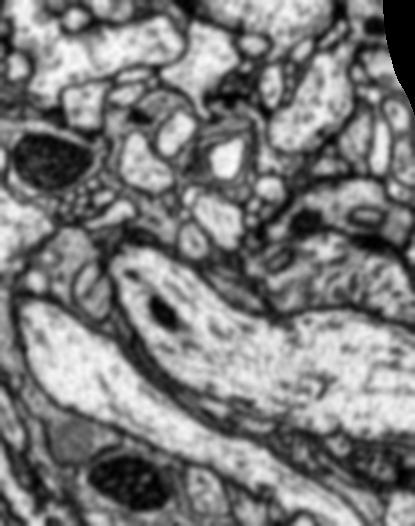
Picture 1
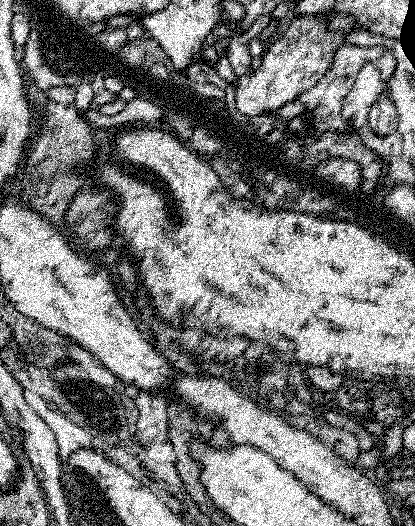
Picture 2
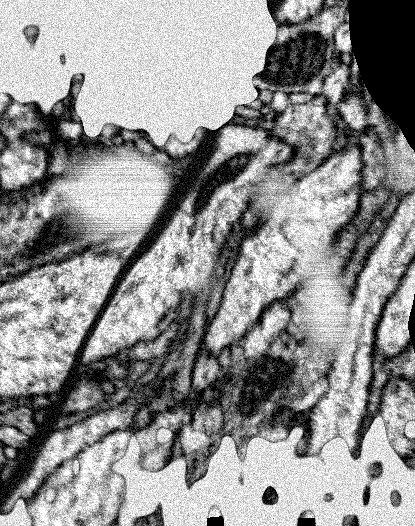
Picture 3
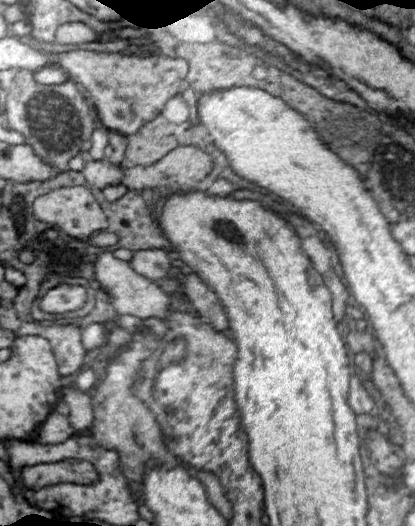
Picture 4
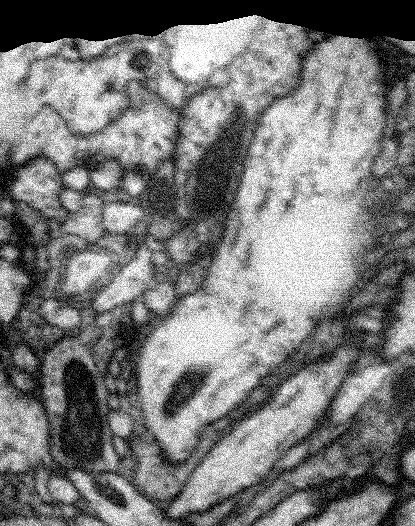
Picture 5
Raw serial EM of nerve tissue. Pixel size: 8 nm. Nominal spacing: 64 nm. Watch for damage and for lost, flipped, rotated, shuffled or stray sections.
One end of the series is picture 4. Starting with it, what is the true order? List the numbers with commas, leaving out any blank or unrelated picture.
4, 1, 2, 3, 5

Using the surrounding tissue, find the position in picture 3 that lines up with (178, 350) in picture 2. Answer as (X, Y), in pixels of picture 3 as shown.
(188, 329)

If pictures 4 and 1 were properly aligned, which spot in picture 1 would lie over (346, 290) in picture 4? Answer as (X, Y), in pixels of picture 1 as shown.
(259, 436)

